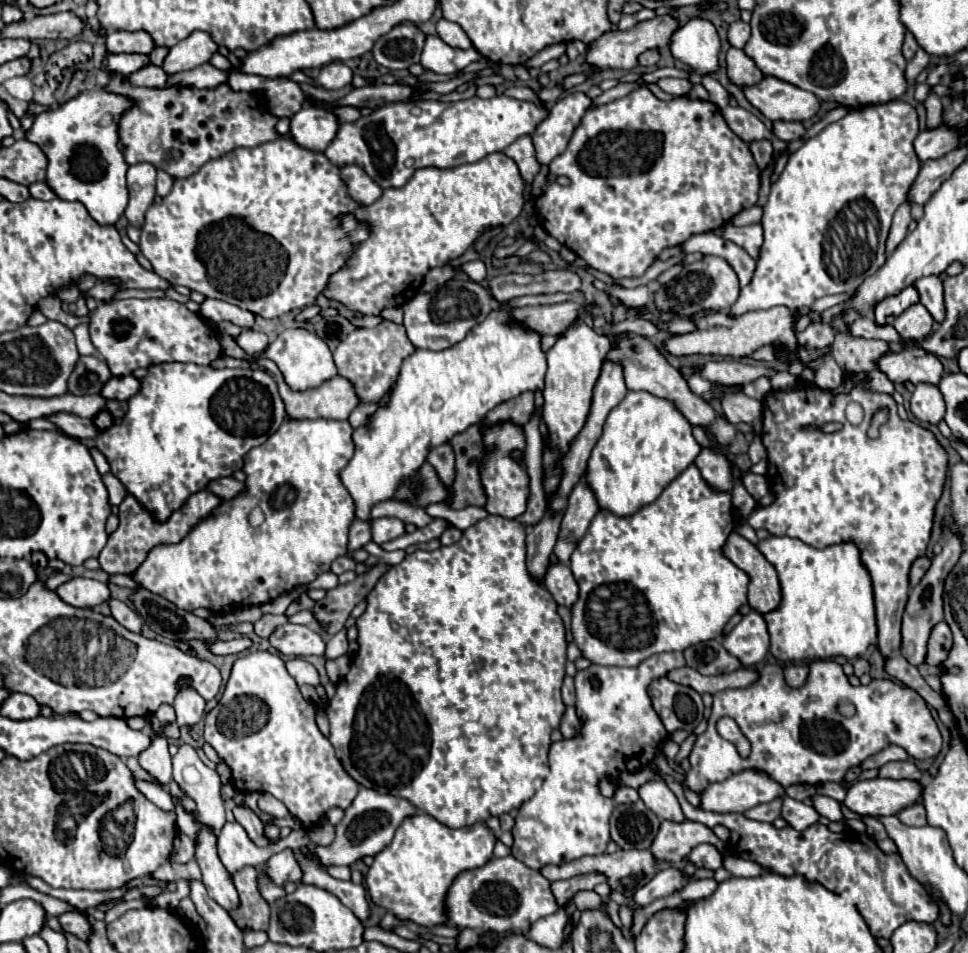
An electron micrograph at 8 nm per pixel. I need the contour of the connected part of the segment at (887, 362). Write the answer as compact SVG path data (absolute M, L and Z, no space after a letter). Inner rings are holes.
M908 347L900 353L884 355L876 361L878 369L892 383L930 383L936 385L942 377L942 363L934 355L920 351L920 347Z

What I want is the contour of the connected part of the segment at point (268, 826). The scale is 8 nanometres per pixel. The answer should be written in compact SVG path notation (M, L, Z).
M256 811L256 815L260 817L260 821L264 823L264 837L270 841L270 843L276 843L280 839L280 827L274 823L274 817L264 813L264 811Z

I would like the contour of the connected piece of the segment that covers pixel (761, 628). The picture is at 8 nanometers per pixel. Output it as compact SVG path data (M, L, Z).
M750 611L744 619L724 635L724 649L736 655L744 667L758 665L770 651L770 633L764 617L758 611Z

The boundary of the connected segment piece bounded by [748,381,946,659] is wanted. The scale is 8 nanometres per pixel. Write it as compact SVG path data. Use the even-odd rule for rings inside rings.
M800 381L800 387L796 387L796 391L772 391L766 397L764 405L762 443L768 451L766 479L776 499L768 507L756 507L748 517L748 525L754 529L768 529L772 535L796 537L816 549L824 549L842 541L856 543L860 547L862 563L870 571L874 585L878 647L884 659L888 659L902 645L900 625L908 601L908 571L914 559L924 557L930 541L934 505L942 495L946 479L946 451L938 445L930 431L910 421L902 421L890 395L870 393L860 383L848 395L838 395L834 399L834 407L830 391L822 391L804 381ZM850 401L860 403L864 409L864 421L858 427L850 425L844 415L844 409ZM880 409L888 411L888 421L880 425L880 437L870 439L866 431L872 423L874 413L878 413ZM828 421L842 423L842 431L832 435L822 433L818 427Z

